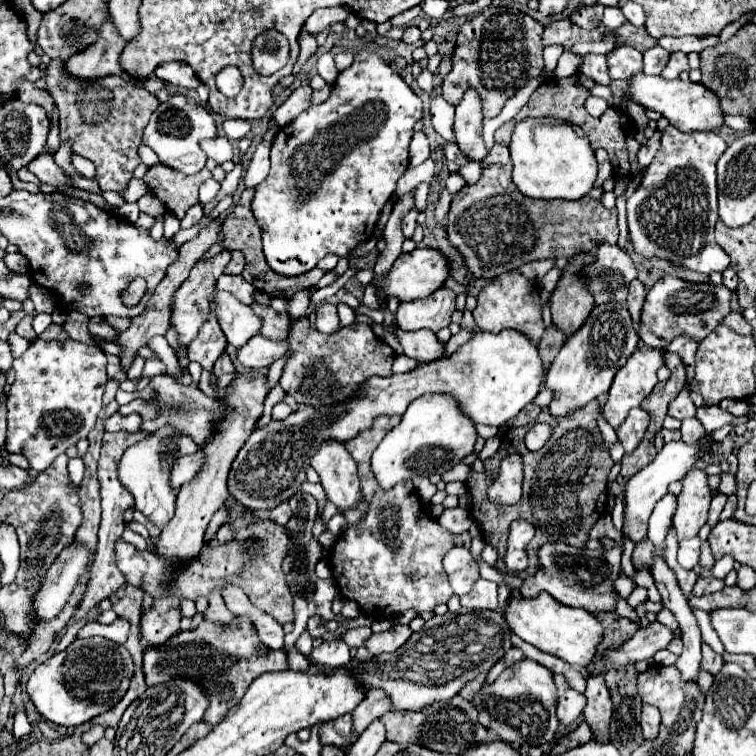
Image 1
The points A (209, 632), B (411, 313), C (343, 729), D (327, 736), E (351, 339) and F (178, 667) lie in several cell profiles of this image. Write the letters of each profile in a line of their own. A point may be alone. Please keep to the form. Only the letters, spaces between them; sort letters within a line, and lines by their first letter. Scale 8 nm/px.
A F
B
C D
E

